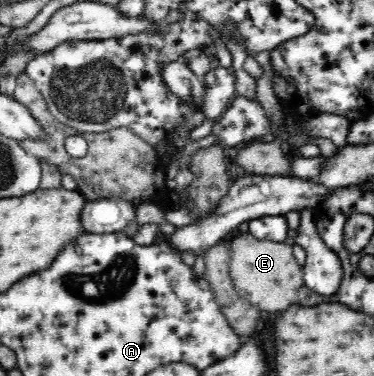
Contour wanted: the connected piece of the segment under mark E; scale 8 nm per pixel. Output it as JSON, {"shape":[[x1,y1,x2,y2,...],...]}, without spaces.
{"shape":[[251,233,237,236,231,241,230,276,239,296,262,312,285,311,301,301,297,295,304,286,303,270,289,244,260,240]]}

